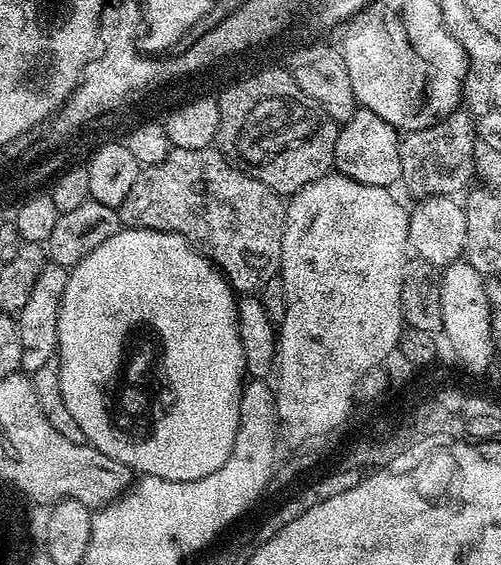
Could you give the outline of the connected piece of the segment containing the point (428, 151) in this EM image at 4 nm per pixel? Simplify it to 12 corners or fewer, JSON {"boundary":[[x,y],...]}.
{"boundary":[[474,116],[403,133],[400,174],[419,194],[473,183]]}

